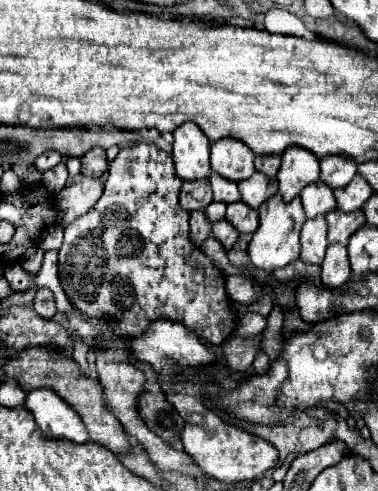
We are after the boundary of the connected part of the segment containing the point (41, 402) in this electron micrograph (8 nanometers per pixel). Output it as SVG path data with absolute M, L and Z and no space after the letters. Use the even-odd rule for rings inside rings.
M36 388L26 396L26 408L34 414L40 430L52 438L66 438L74 444L88 442L82 418L50 388Z

